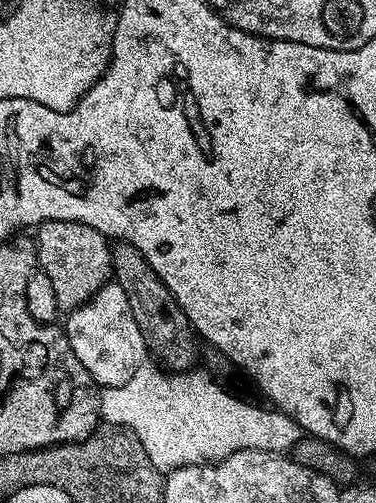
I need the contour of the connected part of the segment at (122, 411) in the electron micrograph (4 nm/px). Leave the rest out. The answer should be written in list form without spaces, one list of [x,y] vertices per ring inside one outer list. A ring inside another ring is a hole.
[[[144,364],[137,368],[137,372],[133,372],[133,376],[129,376],[129,380],[120,386],[108,386],[100,393],[99,396],[99,413],[104,423],[112,426],[125,426],[131,430],[141,440],[141,448],[145,448],[145,452],[149,452],[149,460],[153,460],[160,472],[170,472],[181,468],[182,466],[198,466],[208,462],[220,462],[225,456],[229,456],[238,450],[264,450],[269,448],[270,454],[287,454],[293,447],[299,443],[301,431],[298,424],[292,420],[287,414],[283,414],[280,410],[274,408],[266,408],[255,406],[254,401],[242,402],[237,400],[229,392],[225,392],[218,384],[212,380],[211,375],[199,368],[192,368],[186,372],[168,372],[155,364]]]

